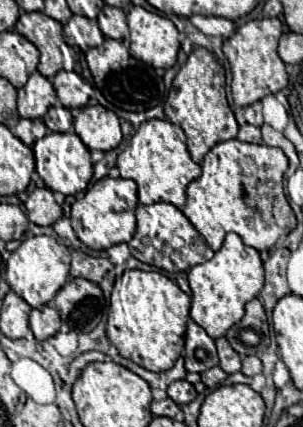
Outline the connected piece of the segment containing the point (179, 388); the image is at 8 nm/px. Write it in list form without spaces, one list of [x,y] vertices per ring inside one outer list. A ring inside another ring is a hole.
[[[177,380],[177,382],[169,384],[167,394],[169,394],[169,398],[171,398],[173,402],[177,402],[179,406],[181,406],[181,404],[189,404],[189,402],[195,400],[195,396],[197,396],[193,384],[189,384],[187,380]]]

